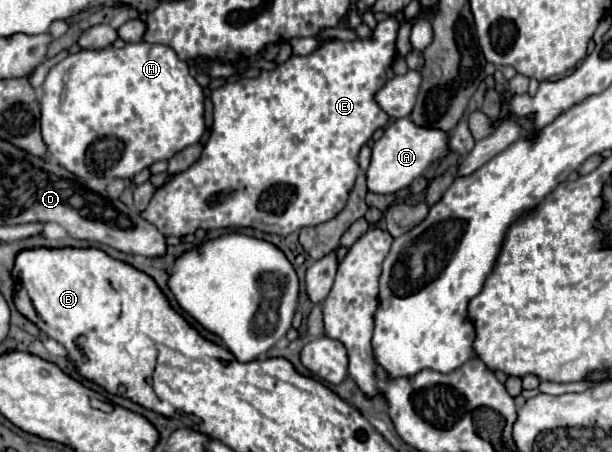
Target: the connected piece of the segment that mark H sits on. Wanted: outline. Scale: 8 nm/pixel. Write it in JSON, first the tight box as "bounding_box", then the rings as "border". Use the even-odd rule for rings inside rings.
{"bounding_box":[41,41,206,179],"border":[[[147,41],[127,43],[121,49],[79,51],[59,61],[43,83],[41,97],[41,133],[53,159],[77,177],[131,179],[155,161],[167,161],[185,147],[197,143],[206,131],[203,88],[191,75],[185,61],[167,45]]]}

